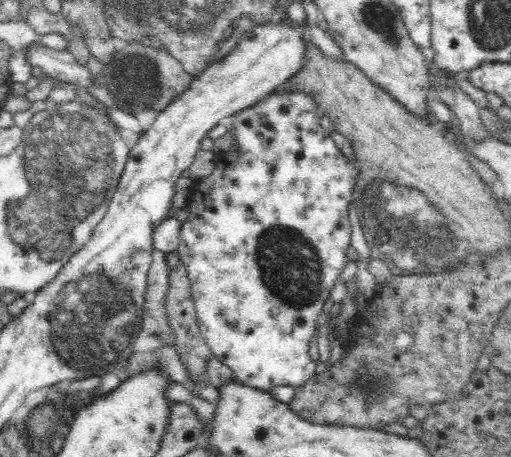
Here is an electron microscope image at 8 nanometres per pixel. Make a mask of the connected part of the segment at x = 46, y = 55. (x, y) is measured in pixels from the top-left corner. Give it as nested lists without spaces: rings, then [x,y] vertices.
[[[39,44],[37,47],[28,46],[24,51],[26,61],[32,68],[39,68],[43,75],[47,74],[55,81],[68,82],[87,91],[92,88],[93,76],[87,70],[87,65],[79,65],[69,50],[56,50]]]

